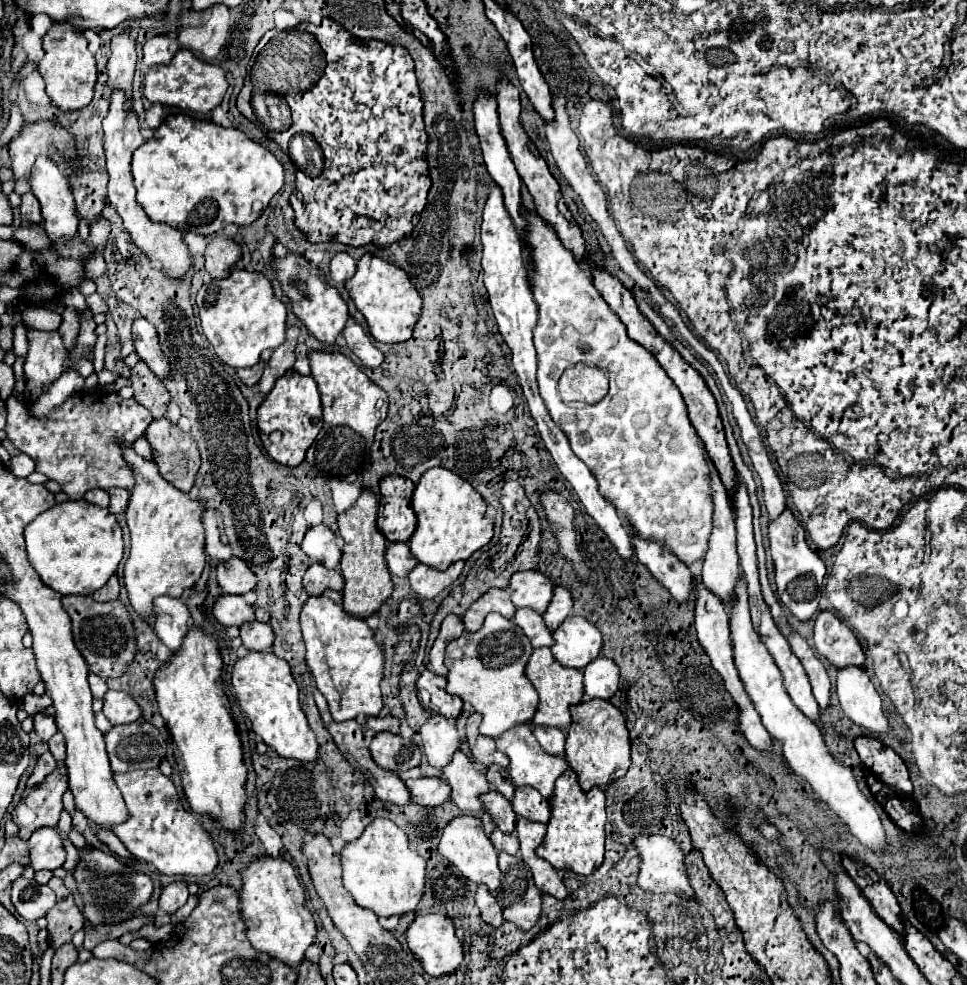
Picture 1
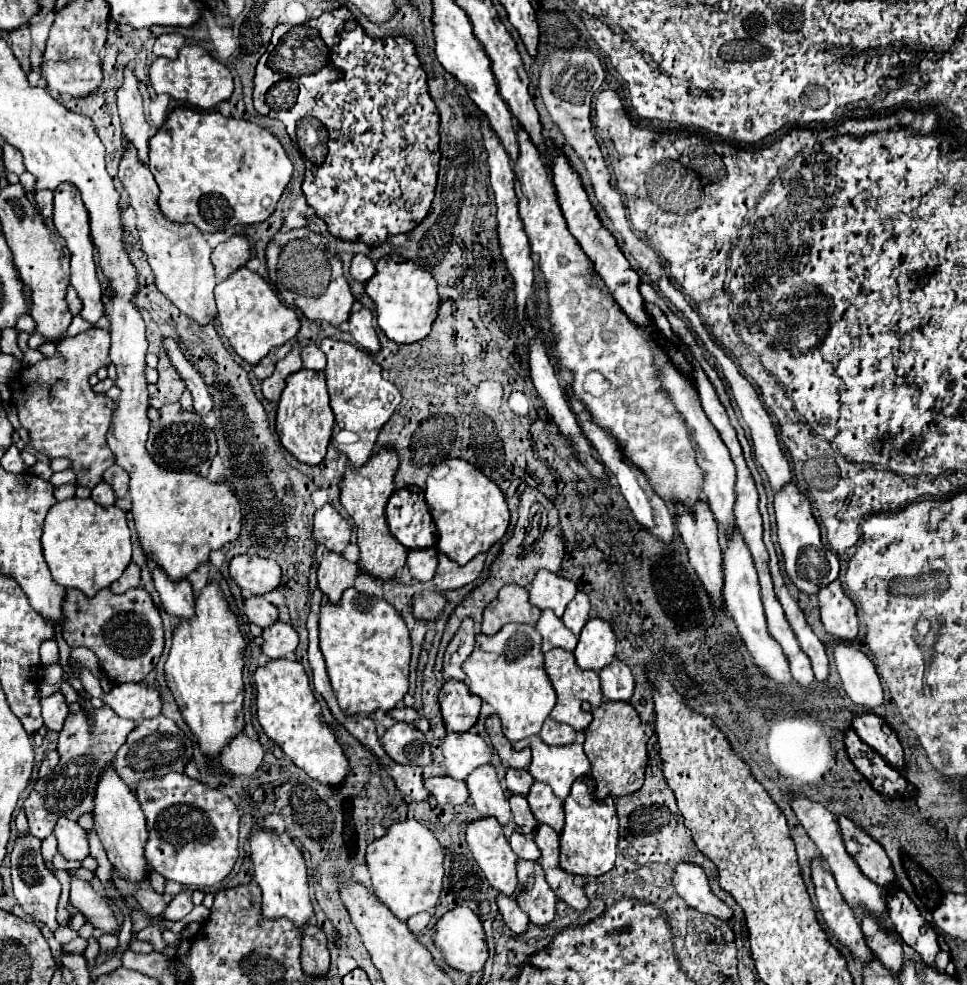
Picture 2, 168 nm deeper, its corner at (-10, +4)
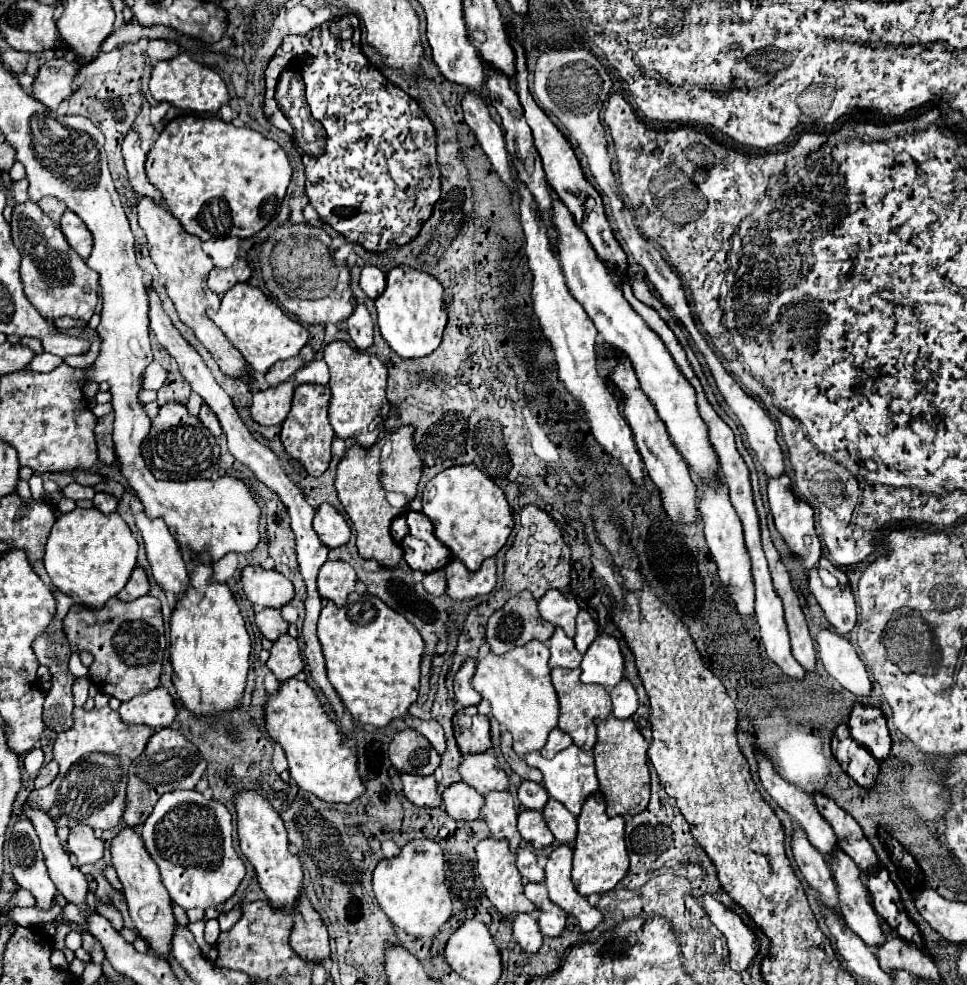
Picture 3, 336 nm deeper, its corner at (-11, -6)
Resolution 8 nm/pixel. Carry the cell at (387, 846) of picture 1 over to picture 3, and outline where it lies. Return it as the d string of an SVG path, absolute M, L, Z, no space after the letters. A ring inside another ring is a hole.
M415 839L401 847L401 853L391 859L381 859L373 871L373 891L375 897L385 911L385 915L405 933L415 937L435 937L439 927L451 917L451 897L445 885L445 871L443 871L443 851L431 839Z

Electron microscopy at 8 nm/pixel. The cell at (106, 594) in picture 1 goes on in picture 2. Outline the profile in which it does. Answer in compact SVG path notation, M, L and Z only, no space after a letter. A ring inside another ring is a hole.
M130 563L126 567L126 571L122 573L122 577L114 585L110 585L110 589L114 593L124 593L124 591L128 591L132 587L138 587L138 585L140 585L140 567L136 563Z

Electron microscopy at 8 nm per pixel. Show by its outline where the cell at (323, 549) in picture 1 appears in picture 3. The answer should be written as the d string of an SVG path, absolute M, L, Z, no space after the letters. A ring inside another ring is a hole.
M323 503L317 509L315 519L313 519L313 529L327 549L337 549L337 547L347 545L349 535L351 535L351 529L347 521L343 519L343 515L337 513L335 507L327 503Z

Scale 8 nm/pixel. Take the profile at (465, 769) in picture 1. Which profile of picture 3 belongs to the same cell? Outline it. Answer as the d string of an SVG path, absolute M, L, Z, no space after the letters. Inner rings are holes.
M509 791L487 793L481 813L491 829L491 837L507 839L511 851L515 853L519 847L521 835L517 831L517 809L515 809L513 795Z

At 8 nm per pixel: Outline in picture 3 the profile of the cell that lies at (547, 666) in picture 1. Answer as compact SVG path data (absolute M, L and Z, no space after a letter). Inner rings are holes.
M557 667L551 671L551 679L555 685L555 691L559 695L561 715L559 715L559 729L569 733L573 743L585 751L591 751L595 745L595 723L593 719L607 719L611 715L611 699L605 687L601 685L585 685L579 681L581 669L563 669Z

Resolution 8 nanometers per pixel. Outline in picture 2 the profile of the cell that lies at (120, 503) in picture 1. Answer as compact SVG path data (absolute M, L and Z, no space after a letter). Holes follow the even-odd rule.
M112 465L106 473L104 473L104 481L112 485L116 497L124 497L128 493L128 473L124 469L120 469L118 465Z

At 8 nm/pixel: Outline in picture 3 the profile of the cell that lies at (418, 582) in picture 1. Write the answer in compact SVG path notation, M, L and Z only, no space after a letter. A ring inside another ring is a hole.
M453 559L447 567L447 595L455 601L473 599L477 595L487 595L497 585L495 575L495 559L485 559L481 569L471 573L465 569L465 565L459 559Z

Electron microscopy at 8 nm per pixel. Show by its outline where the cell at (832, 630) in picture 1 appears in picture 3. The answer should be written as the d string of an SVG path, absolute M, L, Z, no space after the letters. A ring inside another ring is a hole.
M821 559L819 563L823 569L833 573L839 579L839 585L835 589L827 589L819 577L817 571L811 571L809 577L809 589L815 595L817 603L821 605L827 621L839 635L847 635L855 627L855 601L849 589L847 575L833 567L827 559Z

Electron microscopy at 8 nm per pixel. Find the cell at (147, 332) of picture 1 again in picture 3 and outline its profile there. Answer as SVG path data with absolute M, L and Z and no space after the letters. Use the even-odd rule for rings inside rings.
M201 405L201 411L199 411L199 419L201 419L201 423L215 435L215 437L219 437L221 435L221 425L217 423L217 417L213 415L213 411L211 411L211 407L209 405Z

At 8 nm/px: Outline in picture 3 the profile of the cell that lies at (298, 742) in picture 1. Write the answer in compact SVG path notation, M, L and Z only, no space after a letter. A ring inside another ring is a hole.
M291 677L279 685L277 693L267 693L263 711L265 733L285 749L289 773L301 789L329 803L351 803L365 791L357 773L355 741L339 733L337 725L319 703L313 687Z

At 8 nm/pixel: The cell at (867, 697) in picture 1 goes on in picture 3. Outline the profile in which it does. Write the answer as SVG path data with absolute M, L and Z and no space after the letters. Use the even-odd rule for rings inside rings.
M821 629L817 637L819 659L825 665L825 671L835 677L847 691L855 697L871 695L871 679L869 673L859 659L855 647L847 641L847 637L837 635L829 629Z

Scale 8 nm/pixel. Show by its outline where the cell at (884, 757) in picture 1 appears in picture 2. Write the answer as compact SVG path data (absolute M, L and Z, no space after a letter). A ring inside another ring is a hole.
M860 713L852 719L852 727L858 733L858 737L870 745L874 751L878 751L892 767L902 769L904 767L904 753L902 745L896 737L896 733L890 729L890 725L874 713Z

